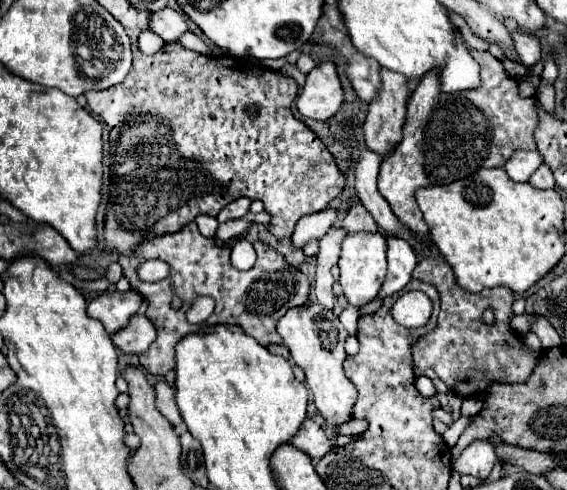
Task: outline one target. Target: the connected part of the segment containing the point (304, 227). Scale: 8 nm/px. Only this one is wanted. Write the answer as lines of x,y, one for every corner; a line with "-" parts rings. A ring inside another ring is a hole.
325,208
325,210
317,212
317,214
303,216
295,224
295,230
293,230
293,236
291,236
293,248
301,250
311,238
321,240
329,232
329,228
335,224
337,216
339,216
339,210
335,210
335,208

